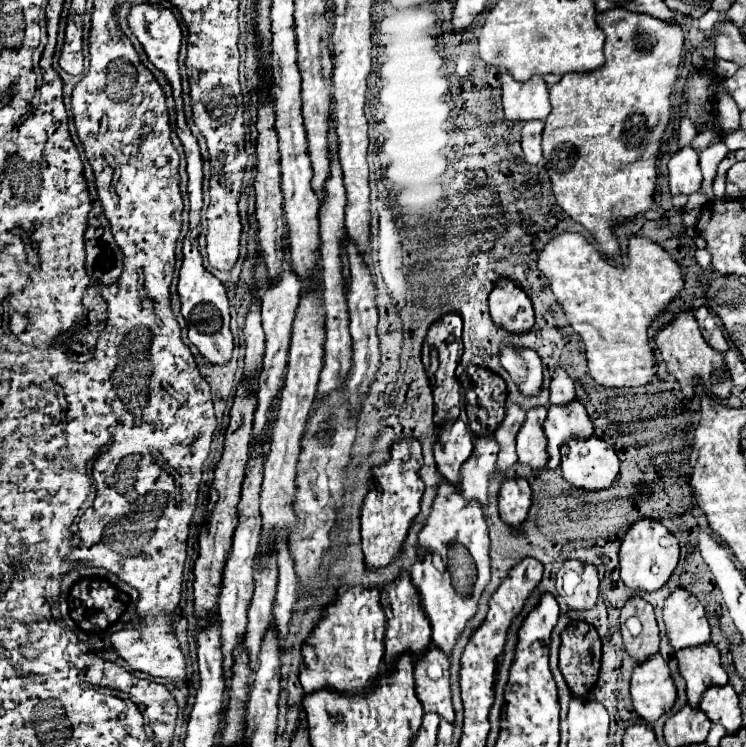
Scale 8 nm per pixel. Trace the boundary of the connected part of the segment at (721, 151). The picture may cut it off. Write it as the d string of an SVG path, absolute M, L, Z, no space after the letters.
M716 144L714 148L710 148L708 152L702 152L702 172L704 172L704 186L702 192L712 200L712 182L716 178L716 166L718 162L728 154L728 150L724 148L724 144Z

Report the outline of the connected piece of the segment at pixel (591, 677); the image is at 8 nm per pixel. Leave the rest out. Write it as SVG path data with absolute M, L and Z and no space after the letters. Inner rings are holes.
M572 622L562 632L560 672L574 698L588 698L600 672L600 638L584 622Z

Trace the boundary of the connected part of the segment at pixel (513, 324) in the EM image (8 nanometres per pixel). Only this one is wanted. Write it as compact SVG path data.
M498 280L488 302L490 316L502 330L510 334L524 334L534 326L534 310L528 296L510 280Z

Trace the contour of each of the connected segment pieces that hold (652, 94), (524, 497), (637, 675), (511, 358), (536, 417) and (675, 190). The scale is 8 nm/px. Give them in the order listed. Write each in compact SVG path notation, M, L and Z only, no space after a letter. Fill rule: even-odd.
M624 8L600 12L596 22L606 34L606 62L592 72L564 74L558 84L548 88L552 112L546 118L542 150L558 206L562 206L564 212L568 212L596 238L606 256L620 258L620 246L616 244L612 224L620 218L632 218L652 206L652 194L656 188L656 156L670 120L670 94L682 62L684 30L678 22L664 22L650 14L628 12Z
M506 480L500 488L498 496L498 508L500 508L500 518L518 528L526 518L528 510L532 506L532 492L526 480Z
M660 654L634 668L630 692L634 710L646 724L654 724L674 706L676 688L670 680L670 670Z
M502 348L500 362L524 396L538 396L542 390L542 362L528 348Z
M544 406L530 410L526 414L526 422L522 424L518 438L516 438L518 462L524 466L530 466L534 470L542 470L544 464L548 462L546 440L544 440L544 430L542 430L544 420L546 420Z
M690 146L678 150L672 160L668 162L668 184L670 194L690 196L700 190L702 186L702 172L698 166L698 154L692 152Z

